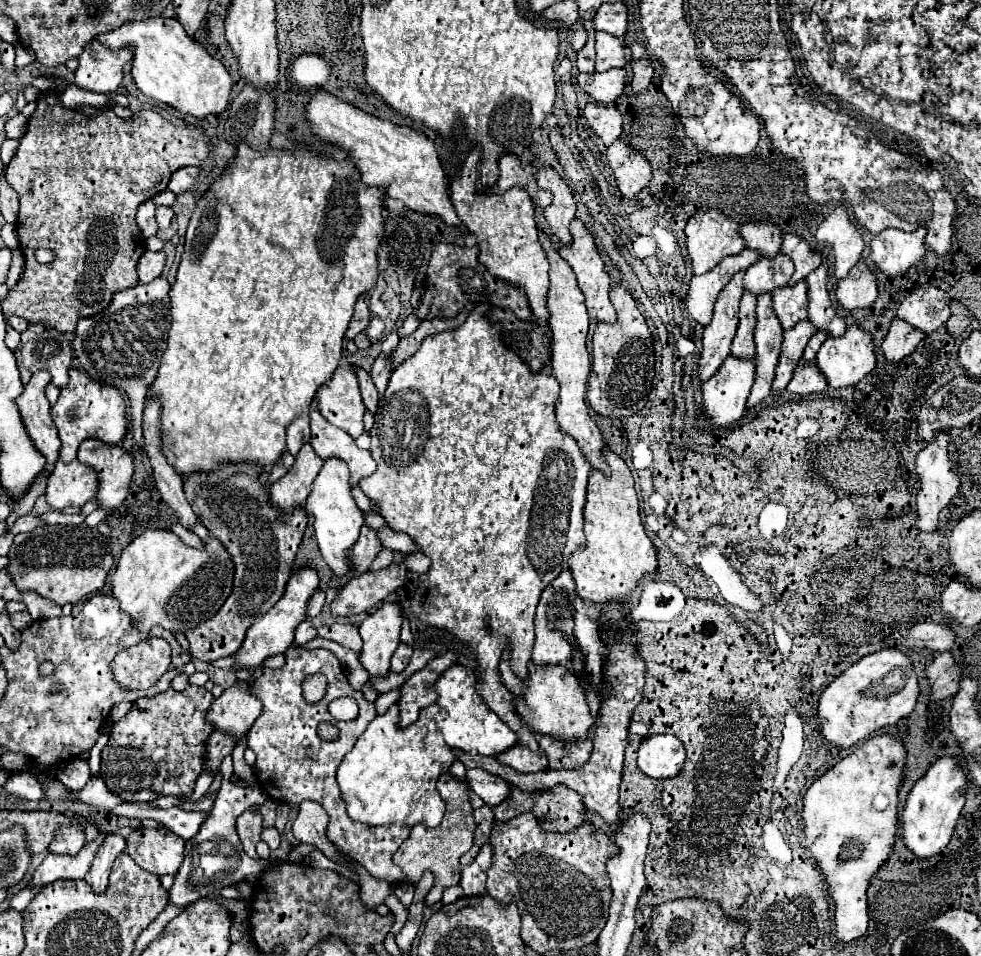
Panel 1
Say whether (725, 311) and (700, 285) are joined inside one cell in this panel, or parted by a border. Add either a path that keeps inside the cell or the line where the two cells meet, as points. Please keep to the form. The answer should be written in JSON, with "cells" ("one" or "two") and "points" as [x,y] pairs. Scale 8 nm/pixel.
{"cells":"two","points":[[704,327],[712,320],[715,302],[721,290],[725,288],[729,280],[739,270],[746,270]]}

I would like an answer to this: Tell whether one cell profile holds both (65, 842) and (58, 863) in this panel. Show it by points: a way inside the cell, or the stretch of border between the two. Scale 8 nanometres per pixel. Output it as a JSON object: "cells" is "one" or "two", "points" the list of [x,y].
{"cells":"two","points":[[49,853],[75,855],[79,853],[79,850],[81,850],[81,848],[85,844]]}

